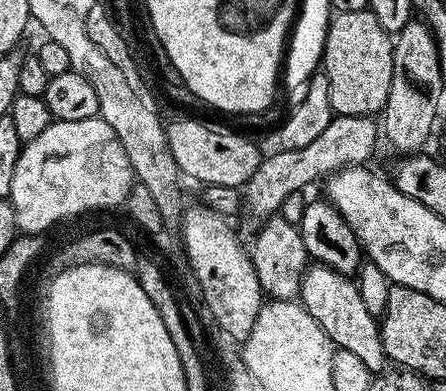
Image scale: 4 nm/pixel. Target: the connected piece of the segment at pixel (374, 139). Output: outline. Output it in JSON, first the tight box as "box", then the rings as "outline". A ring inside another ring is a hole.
{"box":[244,116,380,219],"outline":[[[335,116],[328,127],[308,147],[299,149],[279,148],[278,153],[263,156],[256,167],[252,179],[244,186],[246,205],[259,219],[265,219],[281,210],[284,199],[288,195],[303,192],[313,181],[321,182],[332,173],[341,169],[351,169],[354,165],[365,166],[366,161],[374,153],[374,148],[380,145],[380,125],[373,116],[369,117],[339,117]]]}

